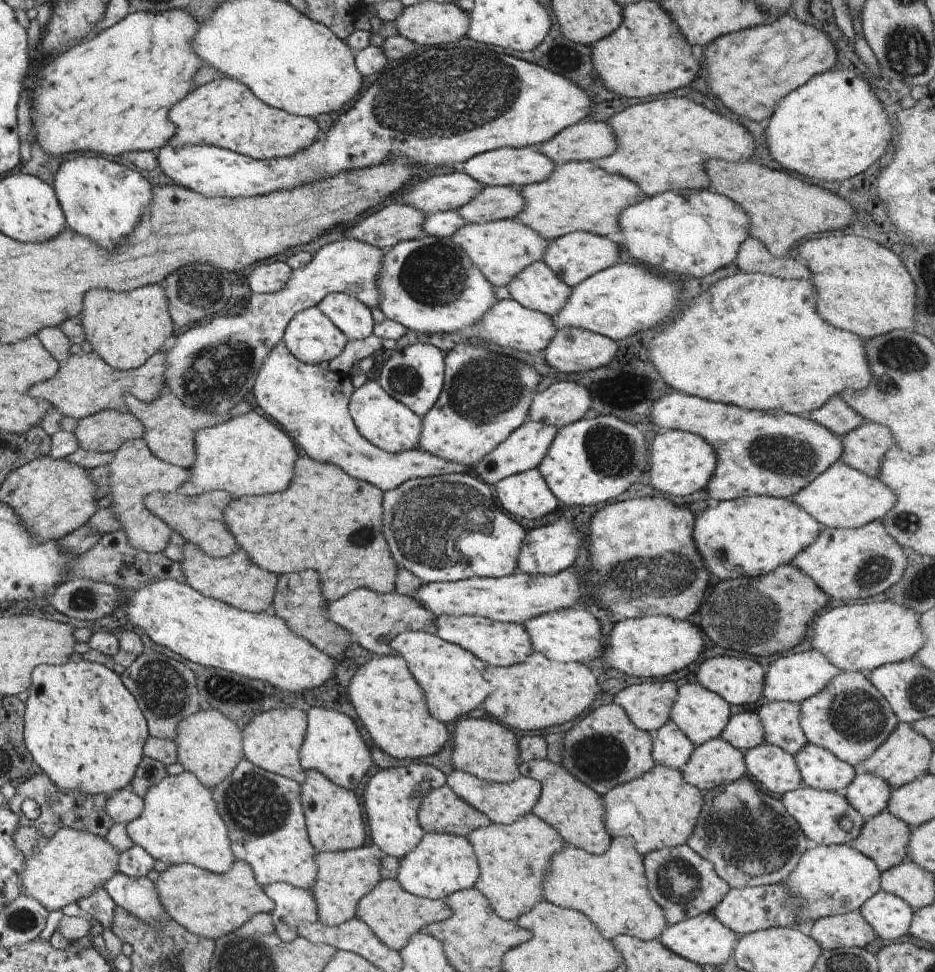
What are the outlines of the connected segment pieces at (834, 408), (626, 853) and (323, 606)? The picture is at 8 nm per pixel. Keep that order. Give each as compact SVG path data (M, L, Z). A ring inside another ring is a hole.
M838 395L832 396L832 398L830 398L824 406L818 408L818 410L810 412L807 418L818 422L818 424L822 424L824 428L839 437L842 437L844 434L850 432L850 430L854 430L854 428L858 428L858 426L862 426L864 422L867 422L862 416L858 416Z
M616 837L600 855L588 854L576 847L562 848L550 858L543 899L555 906L582 912L608 940L619 935L642 941L659 939L668 925L662 908L650 896L643 856L636 852L634 844L630 837Z
M306 570L298 574L282 574L282 580L278 580L278 596L274 596L271 611L280 616L302 640L308 640L320 652L338 659L340 654L348 654L353 638L344 628L326 618L327 604L320 594L318 572Z

